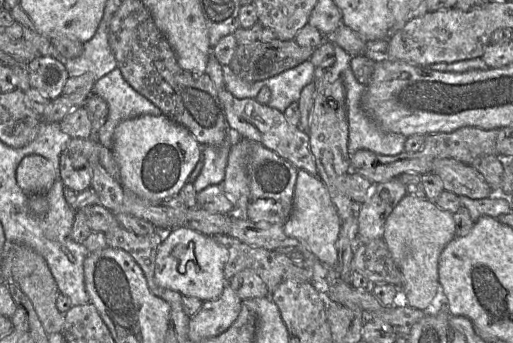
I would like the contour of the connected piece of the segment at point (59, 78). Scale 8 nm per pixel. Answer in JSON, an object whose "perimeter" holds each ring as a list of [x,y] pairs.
{"perimeter":[[[39,56],[27,63],[29,83],[53,101],[62,94],[69,78],[64,64],[51,56]]]}

